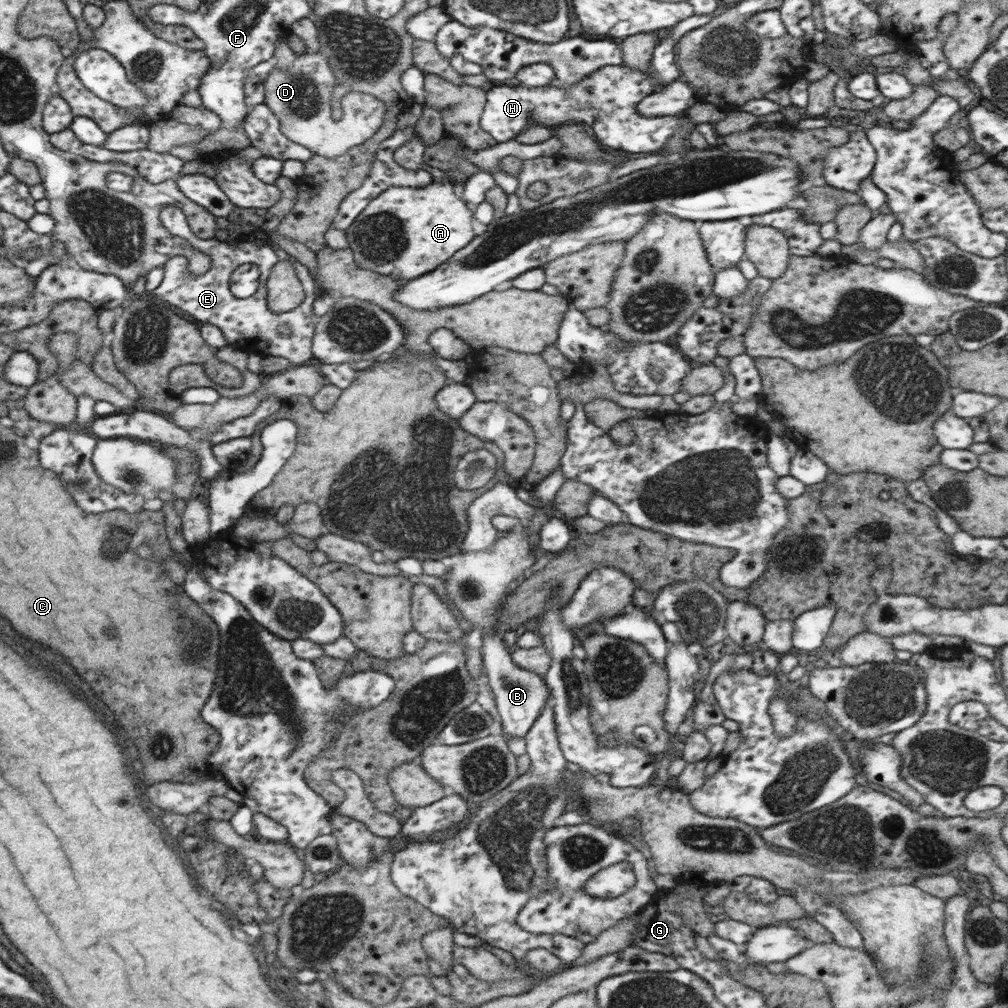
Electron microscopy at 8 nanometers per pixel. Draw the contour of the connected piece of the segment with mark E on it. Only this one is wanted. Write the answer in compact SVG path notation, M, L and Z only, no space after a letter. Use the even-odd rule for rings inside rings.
M166 206L164 211L161 213L162 225L169 230L169 233L174 236L174 238L183 239L189 243L194 251L202 252L206 254L210 259L212 259L212 267L202 275L190 274L189 261L186 259L185 255L177 255L170 259L163 267L164 276L162 282L153 290L153 294L156 297L161 298L165 305L168 307L180 308L196 319L202 324L212 324L212 326L217 326L222 331L225 339L229 346L235 346L247 352L258 352L263 356L279 356L284 358L289 358L289 354L312 354L312 337L314 336L315 326L319 321L319 318L314 314L314 300L318 297L318 290L316 284L314 284L313 276L309 272L308 267L300 263L295 258L289 256L284 250L280 250L279 247L273 246L260 246L254 244L254 242L249 242L246 238L241 244L237 246L230 246L228 243L219 241L218 239L202 239L198 238L198 235L193 233L192 225L188 221L188 218L181 207L178 206ZM288 260L292 265L294 265L294 270L302 283L302 288L306 291L306 296L304 300L290 312L275 313L269 309L267 305L267 282L268 277L270 277L270 271L272 267L278 263L278 261ZM244 263L257 264L259 266L260 278L259 287L257 291L248 298L237 298L230 291L229 283L232 272L235 268L238 268L240 264ZM280 325L288 326L291 330L291 336L286 336L278 332L278 327Z

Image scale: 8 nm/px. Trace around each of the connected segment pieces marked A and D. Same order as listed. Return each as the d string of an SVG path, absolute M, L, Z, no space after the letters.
M416 134L416 138L400 146L393 156L406 170L429 172L432 182L428 186L391 186L371 200L346 229L348 247L358 267L395 279L416 279L446 262L454 252L465 248L475 238L472 210L456 197L454 185L444 171L425 164L426 150L424 140Z
M322 53L303 54L297 56L294 62L286 68L272 68L268 72L268 78L264 78L264 104L270 107L272 113L279 119L281 132L291 141L308 148L315 156L325 158L341 157L347 151L342 142L336 142L338 121L333 120L331 111L332 94L334 92L336 75L330 69L328 59Z

